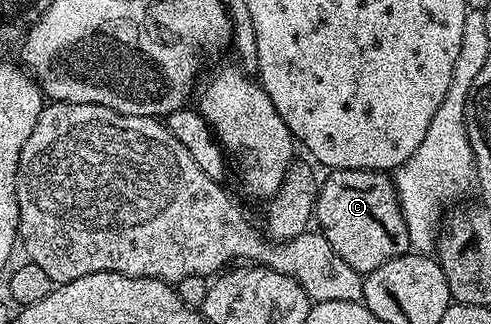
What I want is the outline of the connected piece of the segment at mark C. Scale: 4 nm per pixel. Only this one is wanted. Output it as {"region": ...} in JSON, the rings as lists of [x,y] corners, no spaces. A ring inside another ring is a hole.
{"region":[[[340,168],[326,175],[318,185],[314,219],[317,224],[319,220],[318,227],[329,246],[360,274],[377,270],[377,266],[385,266],[385,262],[398,256],[406,256],[411,248],[409,230],[401,214],[394,179],[386,172]]]}

